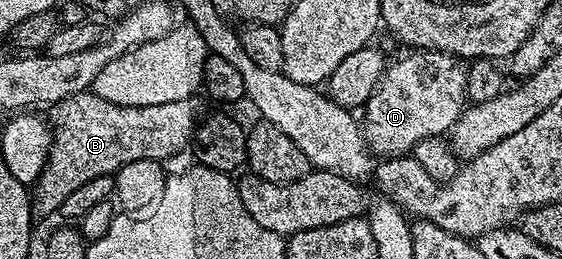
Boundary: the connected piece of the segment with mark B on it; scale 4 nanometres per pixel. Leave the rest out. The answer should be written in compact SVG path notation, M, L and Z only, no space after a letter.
M76 93L52 106L52 149L32 186L31 212L34 218L49 217L72 193L77 193L88 181L117 170L133 160L167 162L180 149L190 148L197 132L201 113L200 96L182 101L165 101L161 105L116 105L98 93Z

